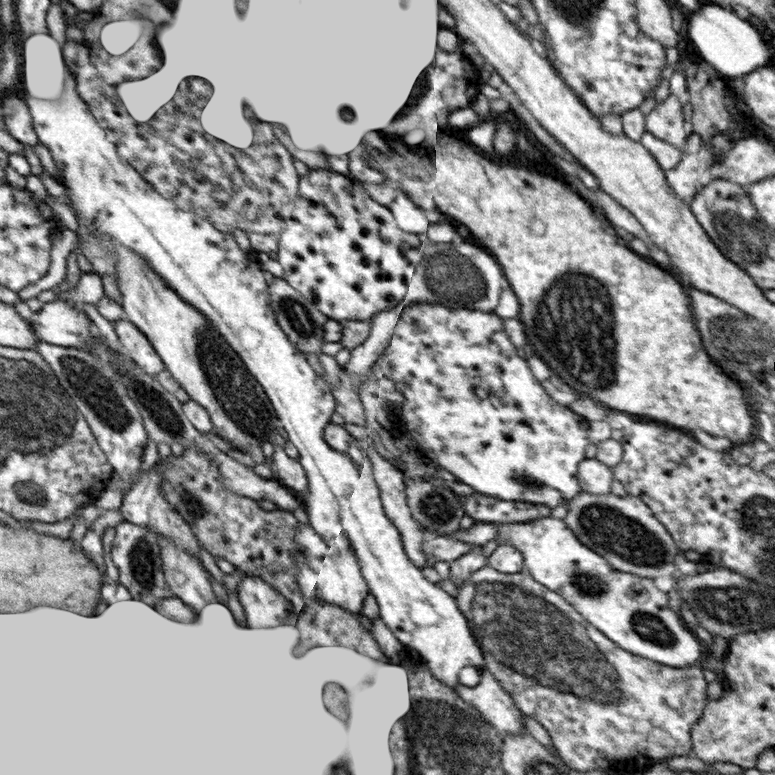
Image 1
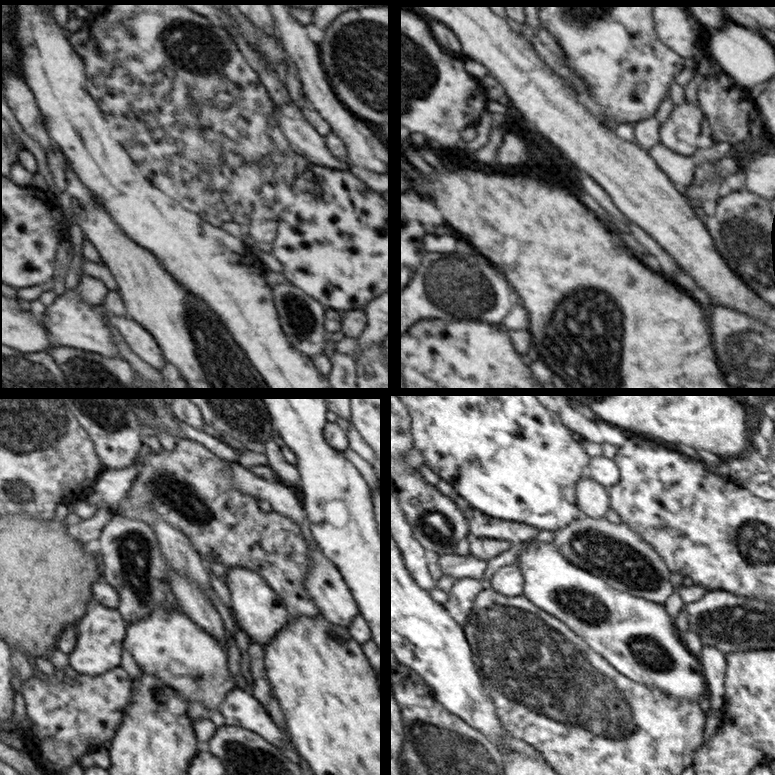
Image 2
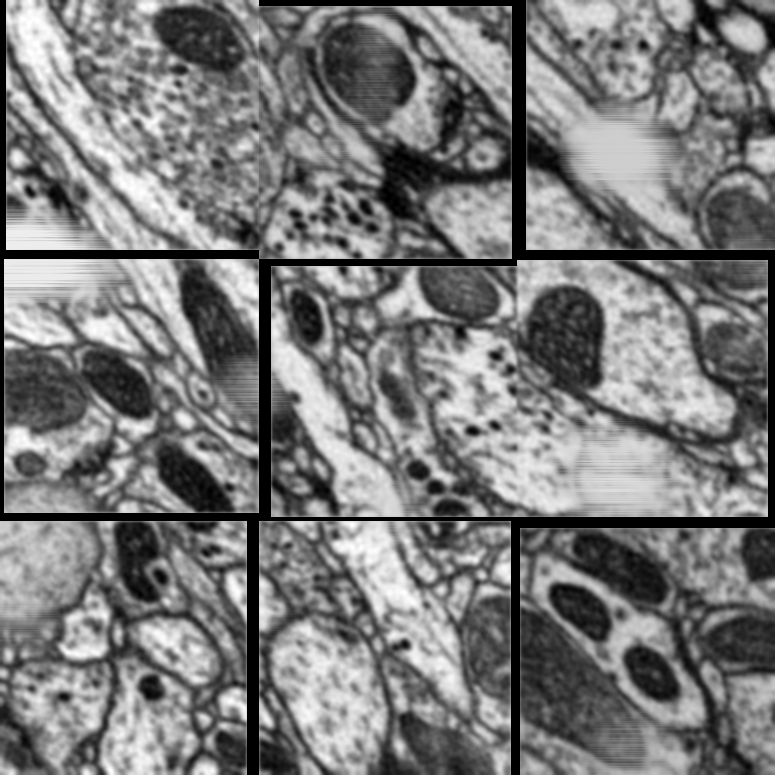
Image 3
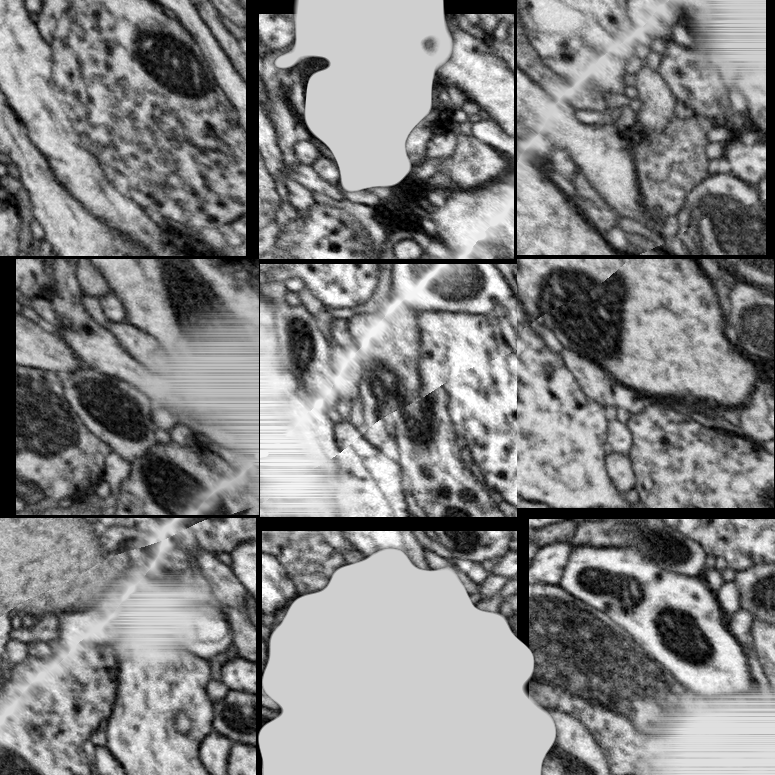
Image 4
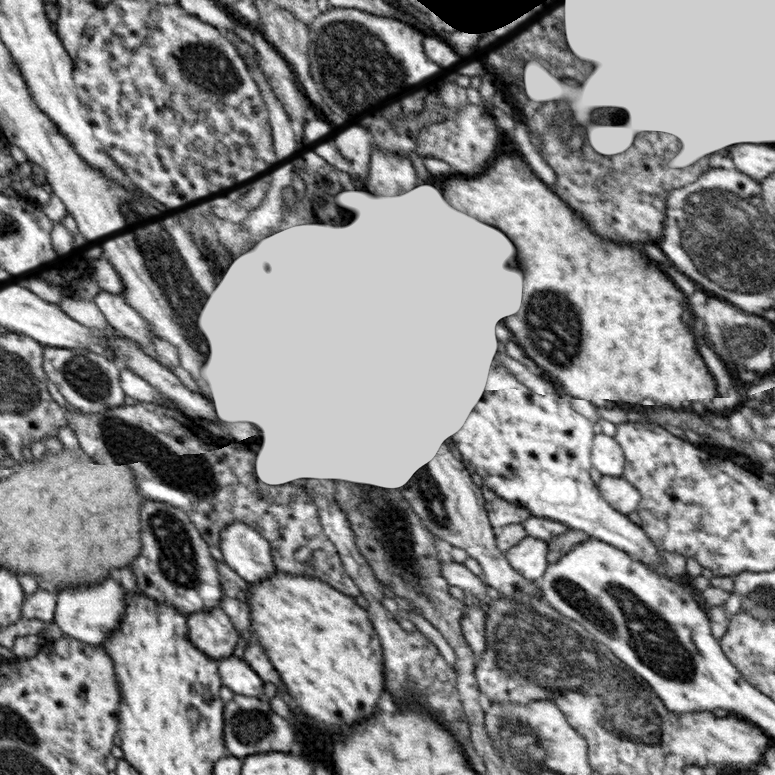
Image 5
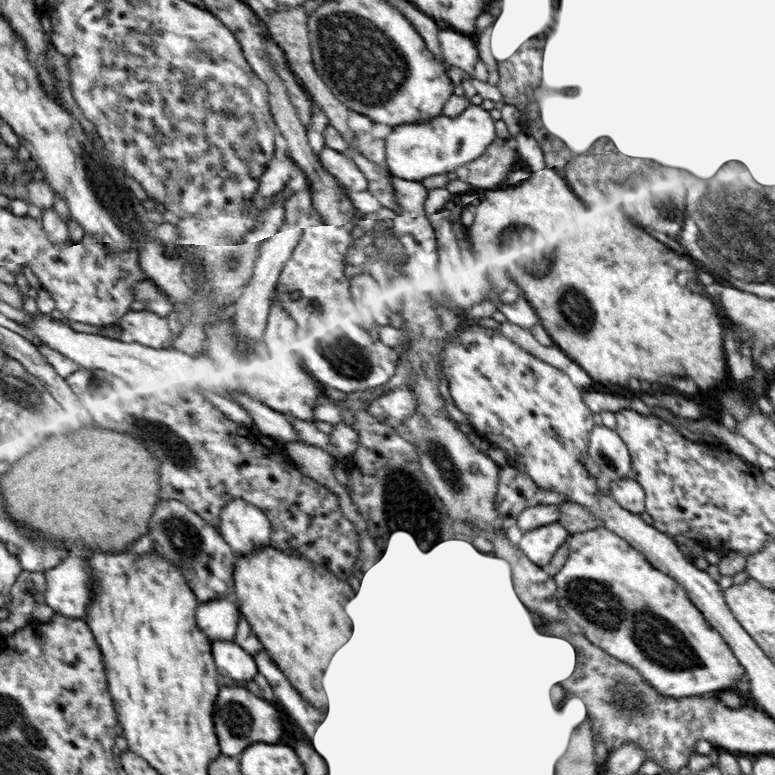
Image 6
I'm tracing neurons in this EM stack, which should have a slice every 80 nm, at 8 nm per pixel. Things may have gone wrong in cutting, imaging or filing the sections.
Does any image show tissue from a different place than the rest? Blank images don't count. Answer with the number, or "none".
none

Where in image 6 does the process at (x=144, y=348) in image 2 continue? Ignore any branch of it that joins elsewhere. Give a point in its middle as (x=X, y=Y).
(x=147, y=328)

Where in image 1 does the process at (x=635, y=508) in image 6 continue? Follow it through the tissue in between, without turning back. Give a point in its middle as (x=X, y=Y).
(x=595, y=478)

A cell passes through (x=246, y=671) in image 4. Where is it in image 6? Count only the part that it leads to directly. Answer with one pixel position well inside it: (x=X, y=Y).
(x=232, y=661)

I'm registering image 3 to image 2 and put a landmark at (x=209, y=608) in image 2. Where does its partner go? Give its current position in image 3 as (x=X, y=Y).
(x=209, y=607)

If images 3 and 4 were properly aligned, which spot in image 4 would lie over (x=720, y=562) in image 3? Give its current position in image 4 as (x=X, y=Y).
(x=743, y=525)

